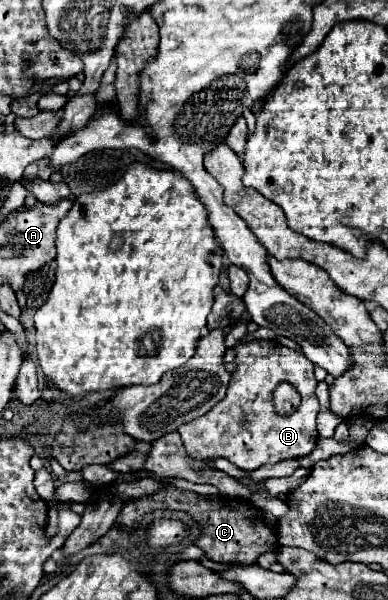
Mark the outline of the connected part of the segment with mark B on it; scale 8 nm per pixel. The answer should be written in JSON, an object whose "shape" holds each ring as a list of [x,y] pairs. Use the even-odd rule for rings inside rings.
{"shape":[[[276,340],[236,344],[236,364],[238,366],[232,374],[226,398],[206,416],[192,420],[178,430],[186,452],[196,460],[226,458],[246,472],[252,472],[264,464],[276,464],[310,454],[318,442],[318,398],[314,392],[318,380],[314,378],[314,364],[300,350],[290,350]],[[280,382],[292,384],[302,396],[300,406],[290,416],[278,416],[274,410],[274,388]]]}

